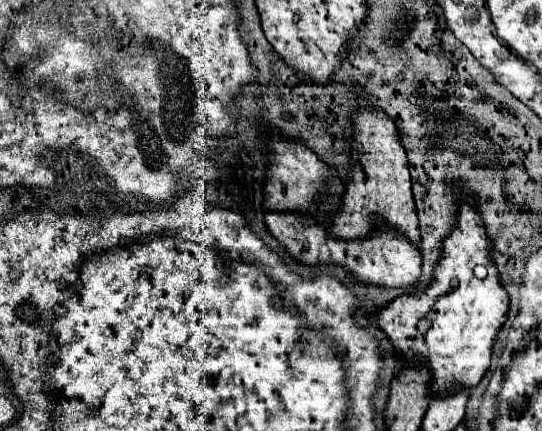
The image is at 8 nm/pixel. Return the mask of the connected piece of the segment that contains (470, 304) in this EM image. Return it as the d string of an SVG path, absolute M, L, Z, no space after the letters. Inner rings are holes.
M459 189L457 197L457 221L443 239L441 259L433 269L429 287L405 293L369 317L389 335L395 349L403 349L399 351L399 357L407 359L407 363L423 363L431 369L433 395L479 385L489 369L491 349L509 311L509 295L491 261L491 239L487 239L475 197L465 189ZM477 265L487 267L485 279L475 277L473 269ZM421 319L429 319L431 327L421 331Z

